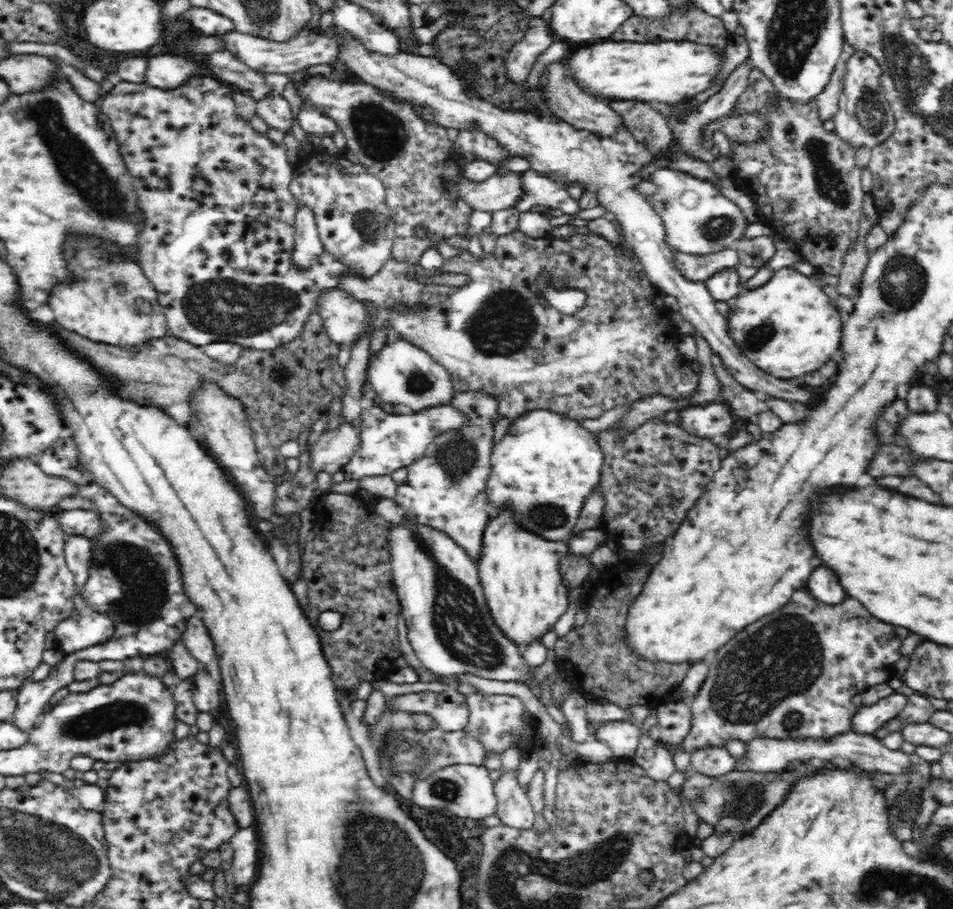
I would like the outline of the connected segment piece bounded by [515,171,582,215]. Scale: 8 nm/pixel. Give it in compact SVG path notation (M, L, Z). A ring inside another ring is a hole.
M526 171L521 174L525 193L515 203L516 210L543 210L554 206L562 209L567 215L580 212L582 205L579 199L574 198L564 183L555 181L550 177Z

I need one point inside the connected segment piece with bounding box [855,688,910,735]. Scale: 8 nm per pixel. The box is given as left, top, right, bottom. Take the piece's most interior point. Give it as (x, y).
(869, 717)

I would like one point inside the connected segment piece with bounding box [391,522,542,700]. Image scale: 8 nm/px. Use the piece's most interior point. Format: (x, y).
(450, 627)

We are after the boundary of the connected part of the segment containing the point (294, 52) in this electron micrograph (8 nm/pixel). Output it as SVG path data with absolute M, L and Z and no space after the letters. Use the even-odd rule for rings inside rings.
M234 31L220 37L225 41L225 50L230 50L248 66L262 70L264 73L276 72L290 76L298 70L330 63L337 58L336 48L333 48L329 40L324 40L324 37L306 37L304 34L296 34L290 36L288 40L275 41L274 39L262 39L262 37L254 38Z

